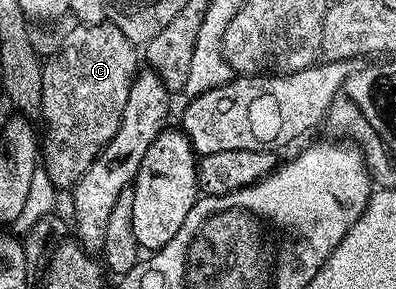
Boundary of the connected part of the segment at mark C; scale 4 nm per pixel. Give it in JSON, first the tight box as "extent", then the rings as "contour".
{"extent":[40,24,139,190],"contour":[[[77,24],[61,40],[61,49],[50,60],[44,61],[43,102],[40,119],[45,120],[45,142],[43,138],[43,169],[57,190],[72,189],[79,177],[91,166],[93,159],[111,142],[119,122],[123,118],[123,106],[127,106],[127,94],[131,94],[133,79],[137,77],[139,65],[138,45],[133,44],[119,26],[103,24]]]}

